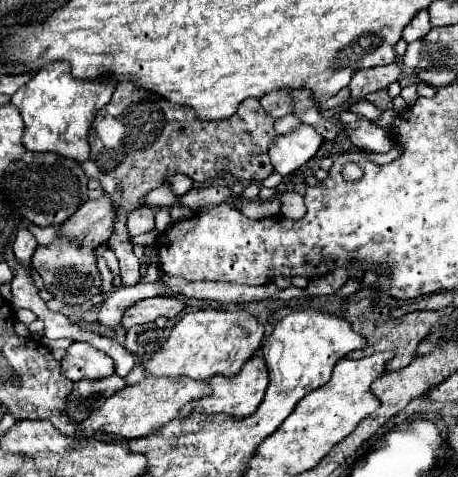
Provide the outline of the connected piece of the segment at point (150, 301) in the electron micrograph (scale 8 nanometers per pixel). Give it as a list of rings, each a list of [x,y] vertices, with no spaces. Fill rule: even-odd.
[[[145,298],[145,300],[129,306],[123,312],[123,318],[121,318],[121,322],[119,322],[117,328],[129,330],[131,326],[145,324],[145,322],[153,322],[157,316],[173,318],[183,308],[185,308],[185,304],[179,298]]]

